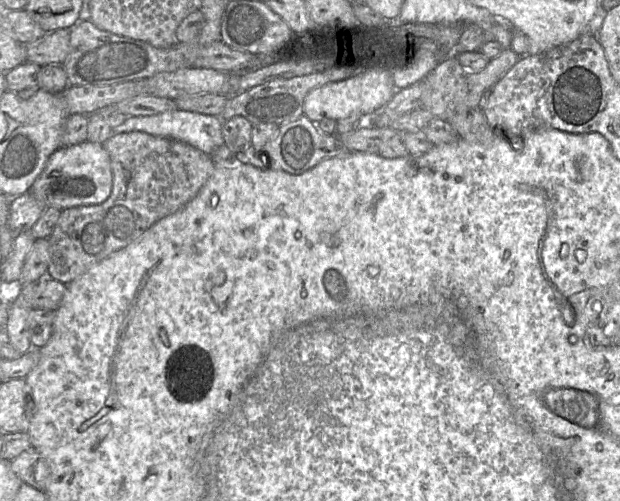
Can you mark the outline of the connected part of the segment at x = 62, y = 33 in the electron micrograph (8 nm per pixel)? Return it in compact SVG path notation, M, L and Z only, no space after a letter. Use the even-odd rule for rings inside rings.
M58 29L47 33L36 42L26 45L26 61L39 66L62 65L70 46L70 29Z

